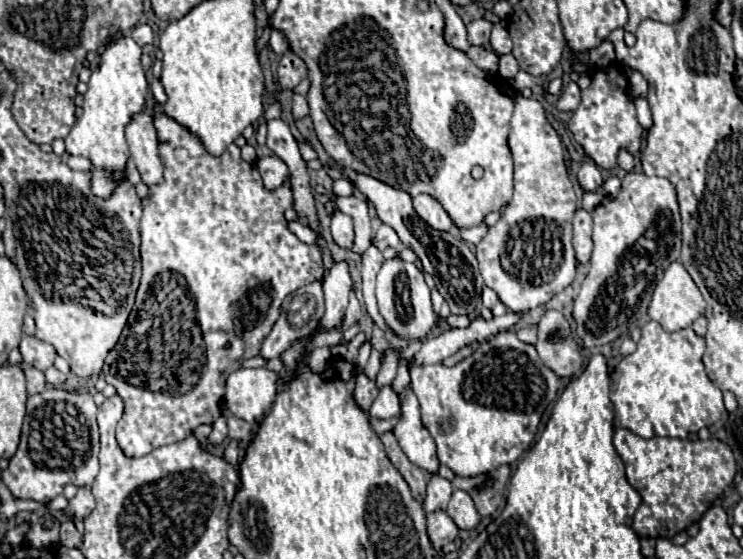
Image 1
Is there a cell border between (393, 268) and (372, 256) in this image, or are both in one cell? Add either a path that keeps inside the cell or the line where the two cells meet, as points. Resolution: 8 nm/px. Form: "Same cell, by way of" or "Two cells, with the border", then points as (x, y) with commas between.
Two cells, with the border (385, 260), (377, 274), (375, 296), (377, 297), (378, 311), (384, 318), (387, 330)

